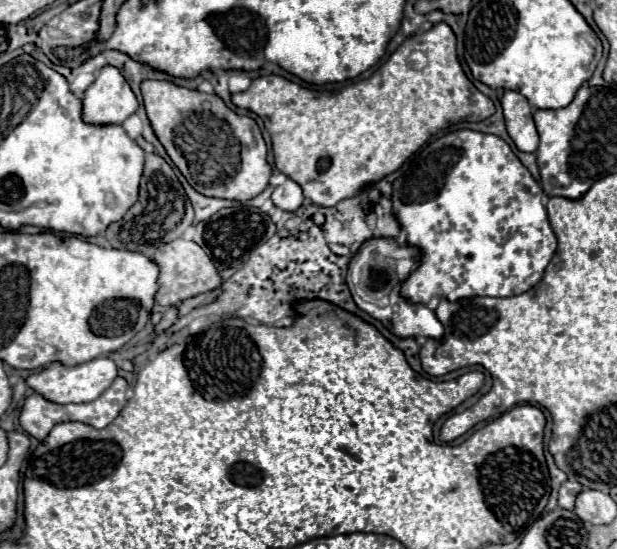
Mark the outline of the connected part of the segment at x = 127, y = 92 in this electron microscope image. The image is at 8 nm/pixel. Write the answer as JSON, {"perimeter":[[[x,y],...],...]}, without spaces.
{"perimeter":[[[103,67],[95,83],[85,91],[83,121],[89,125],[121,125],[137,113],[137,99],[115,67]]]}

